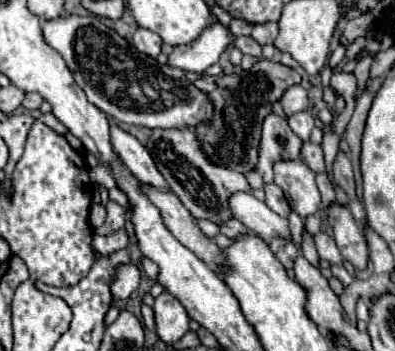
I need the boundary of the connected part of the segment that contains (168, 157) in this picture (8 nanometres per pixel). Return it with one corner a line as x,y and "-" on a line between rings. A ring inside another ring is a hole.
190,127
152,129
150,137
146,141
146,149
152,155
158,171
168,181
170,189
178,195
182,205
196,219
208,219
208,221
220,225
234,217
228,207
228,197
238,191
250,193
250,185
242,173
236,173
232,169
220,169
218,165
212,165
204,157
204,153
200,153
200,143
196,141
196,133

